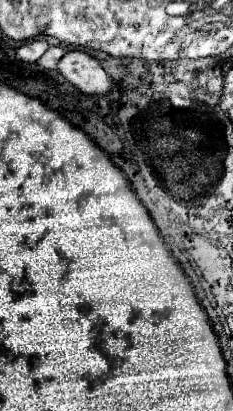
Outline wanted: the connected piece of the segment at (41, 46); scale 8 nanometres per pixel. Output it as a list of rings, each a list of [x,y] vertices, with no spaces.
[[[30,40],[30,42],[26,42],[24,46],[20,46],[16,50],[16,56],[22,62],[36,62],[46,50],[48,50],[48,42],[46,40]]]

